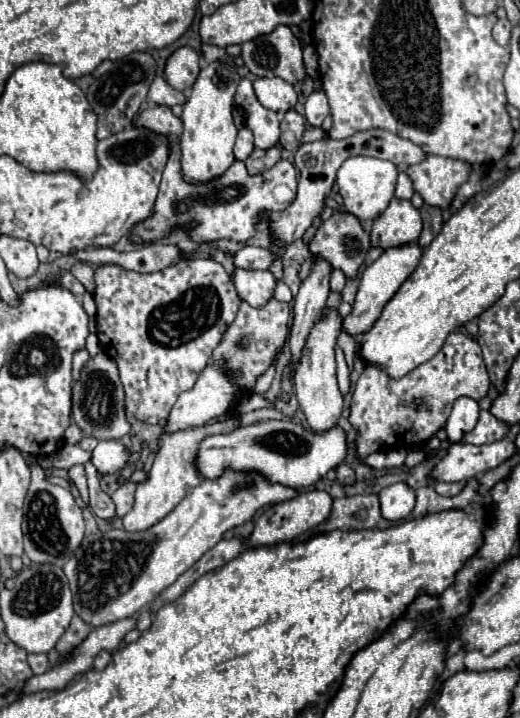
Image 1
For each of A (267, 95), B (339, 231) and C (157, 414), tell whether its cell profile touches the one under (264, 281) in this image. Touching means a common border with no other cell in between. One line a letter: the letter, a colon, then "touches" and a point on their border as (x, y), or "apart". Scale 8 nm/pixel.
A: apart
B: apart
C: touches (235, 289)

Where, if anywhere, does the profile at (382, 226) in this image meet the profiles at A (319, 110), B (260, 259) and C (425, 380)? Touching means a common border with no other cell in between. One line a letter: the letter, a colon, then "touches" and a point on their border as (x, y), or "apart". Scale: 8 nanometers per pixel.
A: apart
B: apart
C: apart

